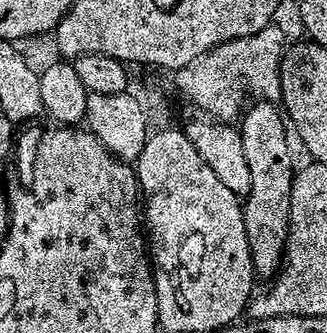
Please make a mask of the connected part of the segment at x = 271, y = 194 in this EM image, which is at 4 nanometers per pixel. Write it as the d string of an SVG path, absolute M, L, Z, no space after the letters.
M256 101L251 105L253 107L249 106L238 119L242 154L246 157L246 165L250 167L250 189L242 199L246 241L250 249L253 272L257 276L272 277L284 262L284 246L288 240L290 189L294 174L292 151L288 148L290 131L281 108L275 102Z

